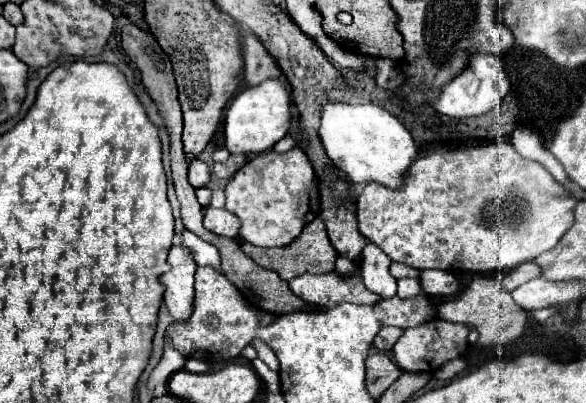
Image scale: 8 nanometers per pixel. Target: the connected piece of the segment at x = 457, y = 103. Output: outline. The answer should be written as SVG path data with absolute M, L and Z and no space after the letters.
M480 52L470 58L468 68L464 68L458 76L454 76L448 84L440 88L440 94L436 96L436 100L432 100L432 108L444 116L458 118L458 120L474 118L478 114L488 114L490 110L500 106L500 102L508 92L510 92L510 80L502 60L494 54Z

